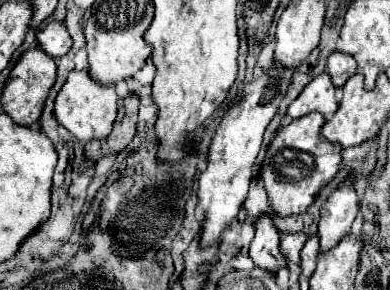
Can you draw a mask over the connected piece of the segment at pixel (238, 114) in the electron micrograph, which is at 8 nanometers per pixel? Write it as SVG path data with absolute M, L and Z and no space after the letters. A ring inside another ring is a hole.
M275 62L273 68L265 70L259 78L251 80L249 84L243 86L243 96L231 104L231 108L225 112L221 118L219 126L215 128L215 136L211 138L209 146L209 164L205 172L199 176L199 204L205 208L205 222L203 222L203 236L201 236L201 246L209 248L217 242L217 238L223 234L223 230L235 220L239 214L247 192L249 184L253 178L253 164L261 148L263 132L277 114L279 102L287 94L287 88L291 84L291 70L287 70L283 64Z

